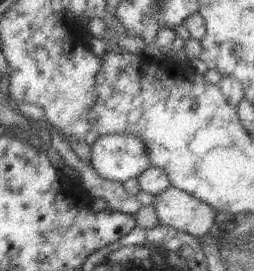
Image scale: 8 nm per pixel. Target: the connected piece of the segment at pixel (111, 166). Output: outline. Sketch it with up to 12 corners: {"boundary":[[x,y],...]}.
{"boundary":[[137,135],[100,136],[89,164],[125,182],[152,166]]}

